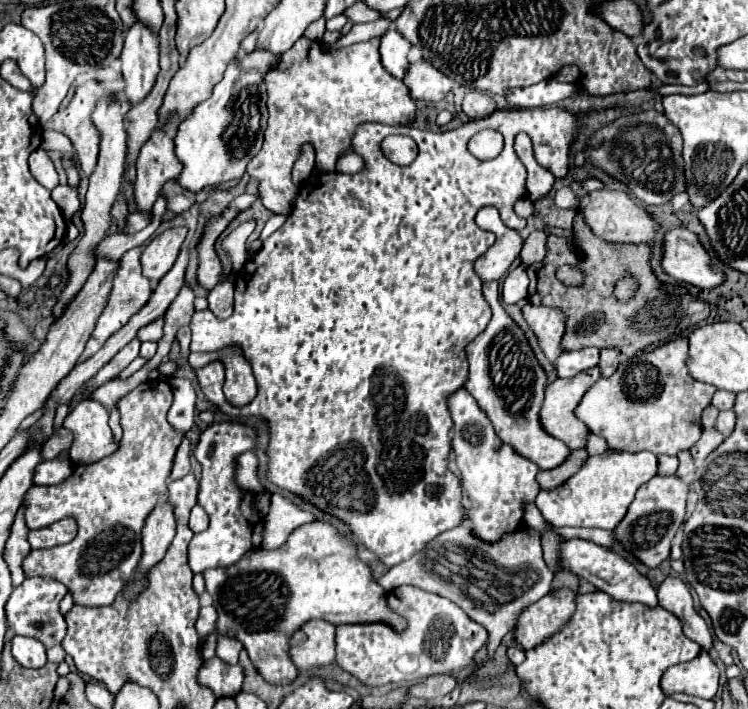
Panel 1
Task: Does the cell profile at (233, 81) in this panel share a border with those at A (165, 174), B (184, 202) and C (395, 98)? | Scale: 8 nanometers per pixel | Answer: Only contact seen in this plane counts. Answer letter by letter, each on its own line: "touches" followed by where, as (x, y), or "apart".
A: touches (175, 151)
B: touches (185, 187)
C: touches (266, 122)

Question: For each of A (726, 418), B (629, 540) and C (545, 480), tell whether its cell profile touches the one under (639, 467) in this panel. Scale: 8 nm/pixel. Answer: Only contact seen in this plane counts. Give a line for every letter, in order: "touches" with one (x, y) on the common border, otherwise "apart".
A: apart
B: touches (634, 498)
C: touches (567, 479)

